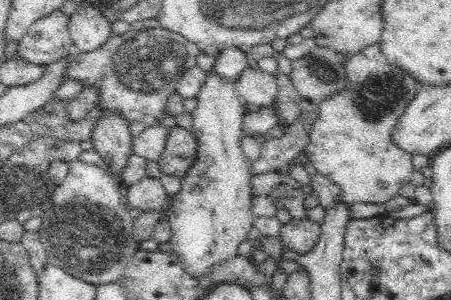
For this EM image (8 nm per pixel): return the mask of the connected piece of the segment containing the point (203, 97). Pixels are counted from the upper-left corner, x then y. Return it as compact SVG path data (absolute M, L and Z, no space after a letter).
M213 70L206 72L204 83L200 93L196 96L197 105L190 112L192 114L193 133L197 141L196 159L180 178L181 190L169 200L169 204L163 214L171 227L169 244L173 247L172 253L181 258L185 271L194 278L201 278L205 274L211 274L213 266L219 262L227 262L236 258L238 246L248 239L247 234L254 223L254 214L251 208L251 176L250 162L241 149L243 132L243 116L246 109L244 102L237 96L233 81L221 77Z

